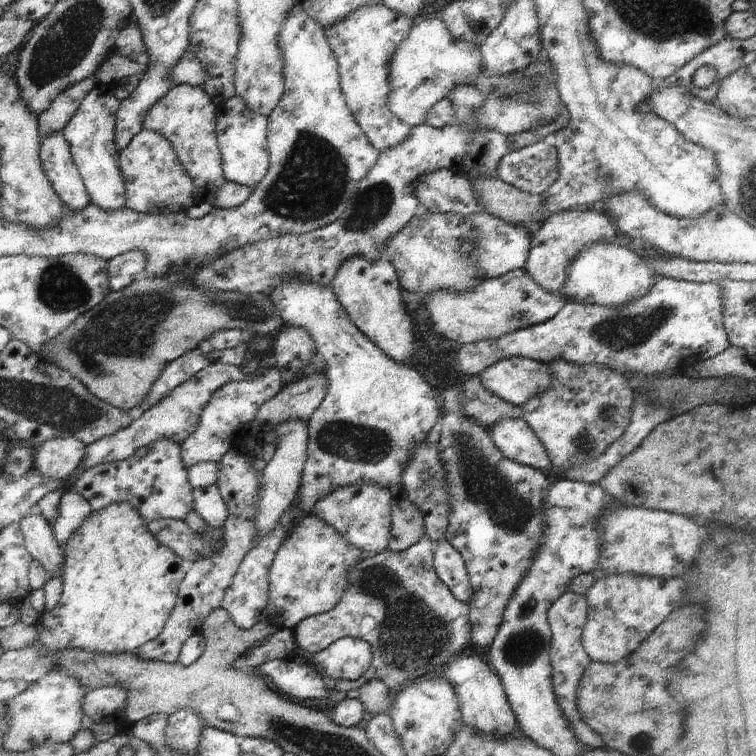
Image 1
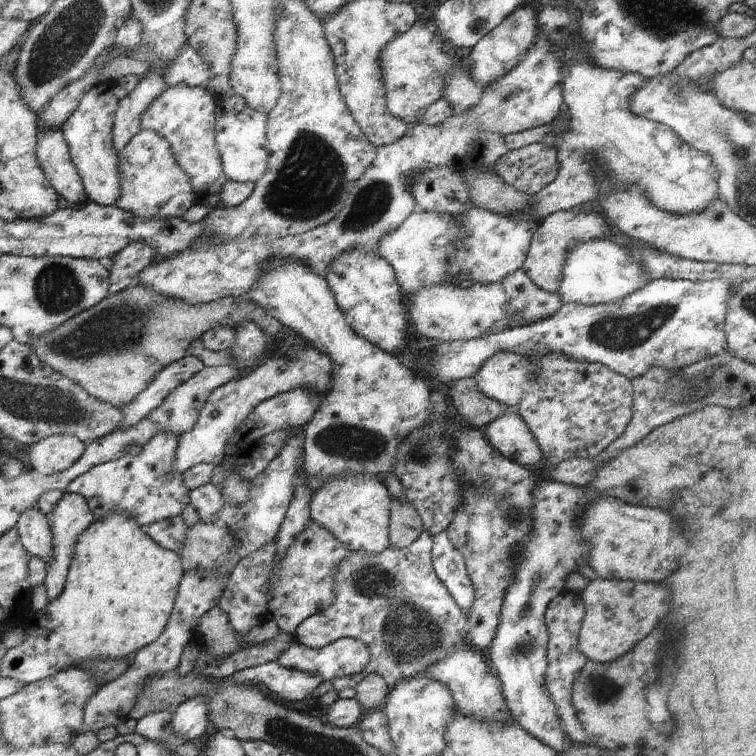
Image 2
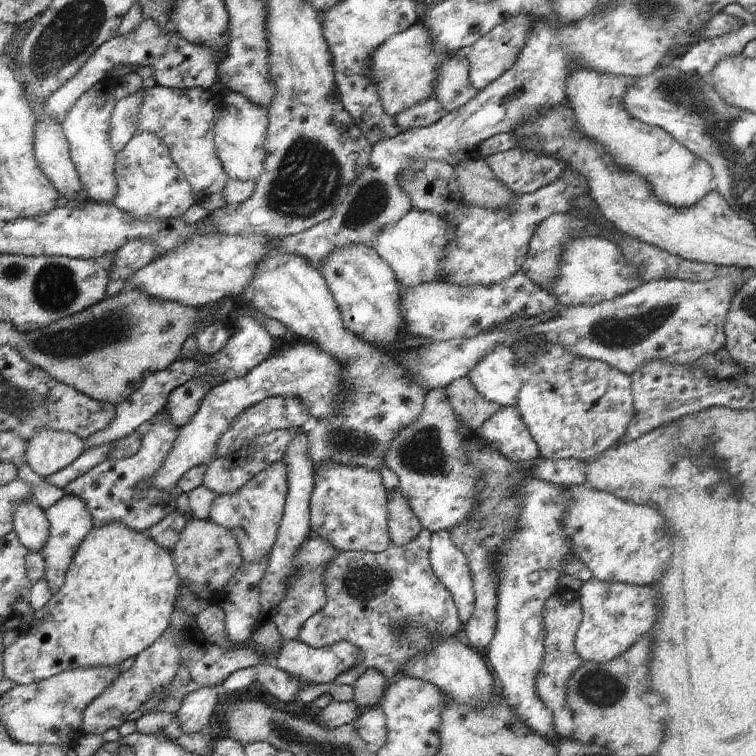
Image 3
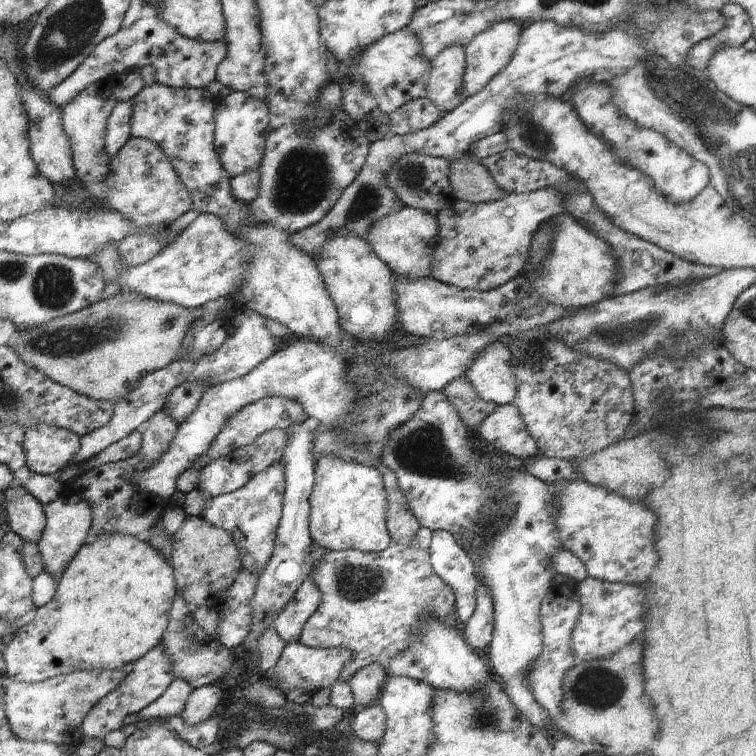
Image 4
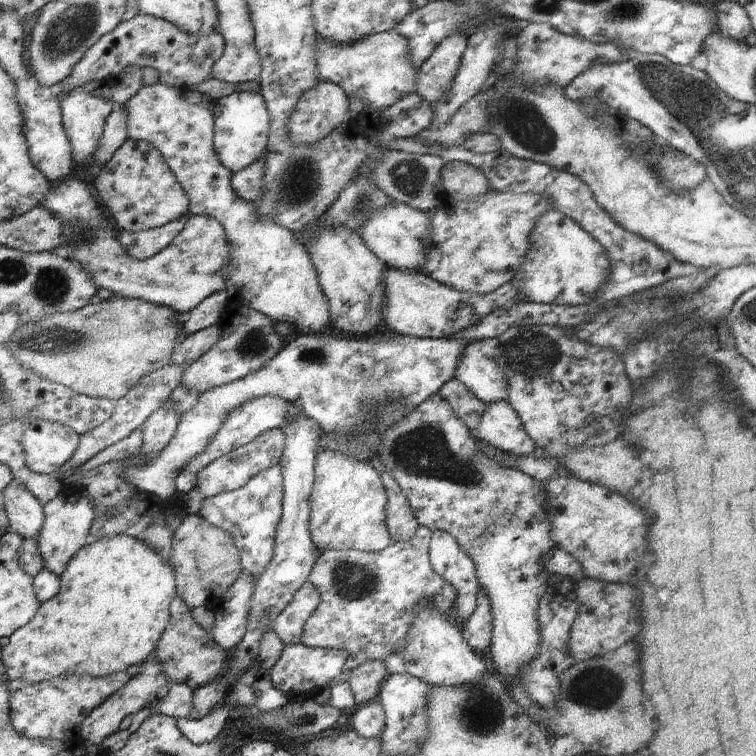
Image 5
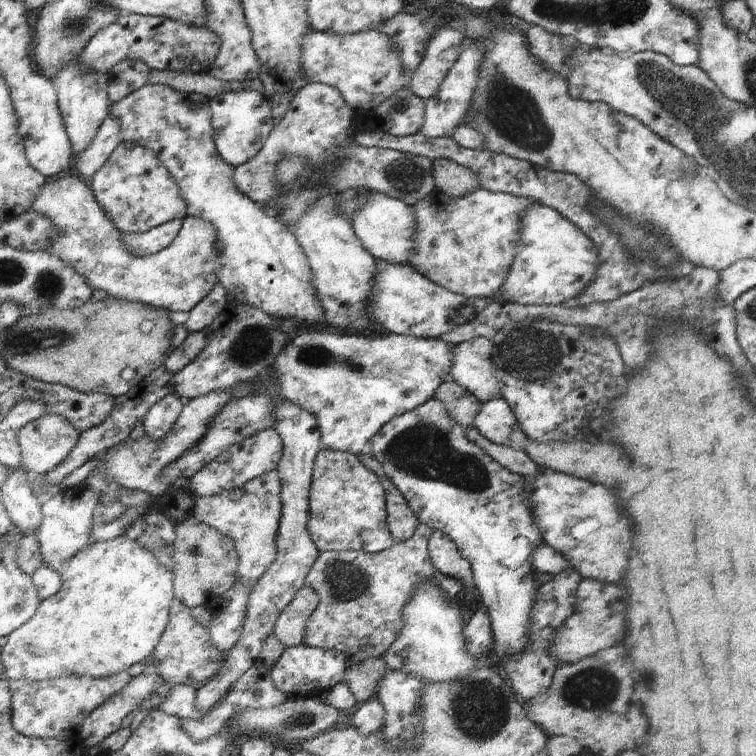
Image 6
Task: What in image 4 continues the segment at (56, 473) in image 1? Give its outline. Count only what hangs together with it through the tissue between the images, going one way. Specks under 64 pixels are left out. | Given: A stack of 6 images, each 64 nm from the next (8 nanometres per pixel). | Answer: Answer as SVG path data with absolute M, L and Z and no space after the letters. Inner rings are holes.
M47 423L26 428L24 447L28 467L40 475L55 475L73 463L82 436Z

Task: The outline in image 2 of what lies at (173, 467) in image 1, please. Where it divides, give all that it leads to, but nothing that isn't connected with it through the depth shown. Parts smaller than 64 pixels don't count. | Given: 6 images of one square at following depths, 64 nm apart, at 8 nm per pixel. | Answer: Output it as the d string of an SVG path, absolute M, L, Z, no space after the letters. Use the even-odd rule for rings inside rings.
M159 432L144 446L141 456L126 454L123 458L100 464L71 481L65 493L79 493L87 498L91 512L100 520L111 512L129 512L143 528L177 518L191 503L190 490L185 486L183 474L175 474L178 455L178 436Z

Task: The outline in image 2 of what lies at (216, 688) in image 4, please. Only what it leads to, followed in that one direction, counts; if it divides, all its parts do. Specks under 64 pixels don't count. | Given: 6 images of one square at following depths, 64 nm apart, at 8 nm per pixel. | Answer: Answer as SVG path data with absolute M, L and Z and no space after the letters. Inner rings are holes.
M197 696L172 712L171 730L185 742L195 742L204 738L207 728L211 726L209 716L209 698Z

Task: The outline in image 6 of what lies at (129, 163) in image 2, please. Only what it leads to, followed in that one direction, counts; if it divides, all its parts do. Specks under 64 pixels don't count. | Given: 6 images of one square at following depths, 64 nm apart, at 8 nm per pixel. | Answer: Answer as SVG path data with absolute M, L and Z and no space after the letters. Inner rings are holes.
M123 141L89 182L99 204L123 232L147 232L175 219L184 220L188 215L187 202L178 181L157 154L141 144Z

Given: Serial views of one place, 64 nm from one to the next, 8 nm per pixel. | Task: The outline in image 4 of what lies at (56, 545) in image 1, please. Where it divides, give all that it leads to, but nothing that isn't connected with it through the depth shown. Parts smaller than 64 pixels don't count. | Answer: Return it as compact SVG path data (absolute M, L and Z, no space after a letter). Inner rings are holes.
M15 481L6 491L8 527L16 532L24 544L37 544L43 540L47 528L44 504L25 487Z

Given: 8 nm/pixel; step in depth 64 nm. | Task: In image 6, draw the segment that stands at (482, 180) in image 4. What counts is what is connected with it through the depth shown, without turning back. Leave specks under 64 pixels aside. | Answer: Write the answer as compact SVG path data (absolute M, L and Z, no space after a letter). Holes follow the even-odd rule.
M435 159L434 176L438 189L451 198L461 198L480 189L478 177L454 161Z

